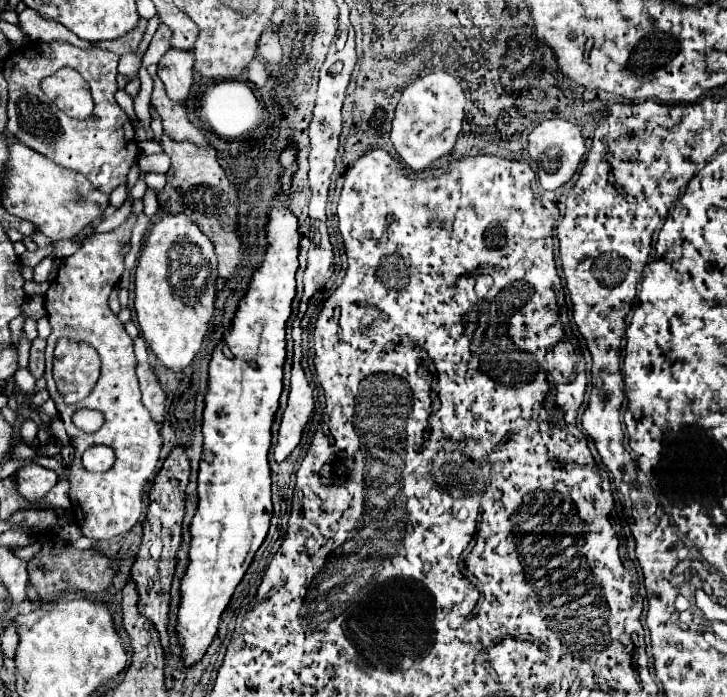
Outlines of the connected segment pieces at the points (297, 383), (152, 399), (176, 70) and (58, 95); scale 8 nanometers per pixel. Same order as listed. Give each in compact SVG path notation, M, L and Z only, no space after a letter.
M294 337L294 365L292 365L292 379L290 379L290 395L288 395L288 407L282 415L282 423L278 429L278 443L274 449L274 459L280 463L284 461L294 447L300 443L302 429L308 423L312 409L314 409L314 397L312 389L306 381L306 375L300 365L300 337Z
M148 363L136 365L136 375L142 391L142 403L150 411L152 419L158 421L158 425L164 423L164 391L160 389L160 383Z
M168 49L158 63L158 77L166 85L168 97L186 103L190 87L192 87L192 67L194 67L194 51Z
M70 67L56 71L42 81L42 91L58 105L62 113L74 119L84 119L92 113L94 101L88 83Z

